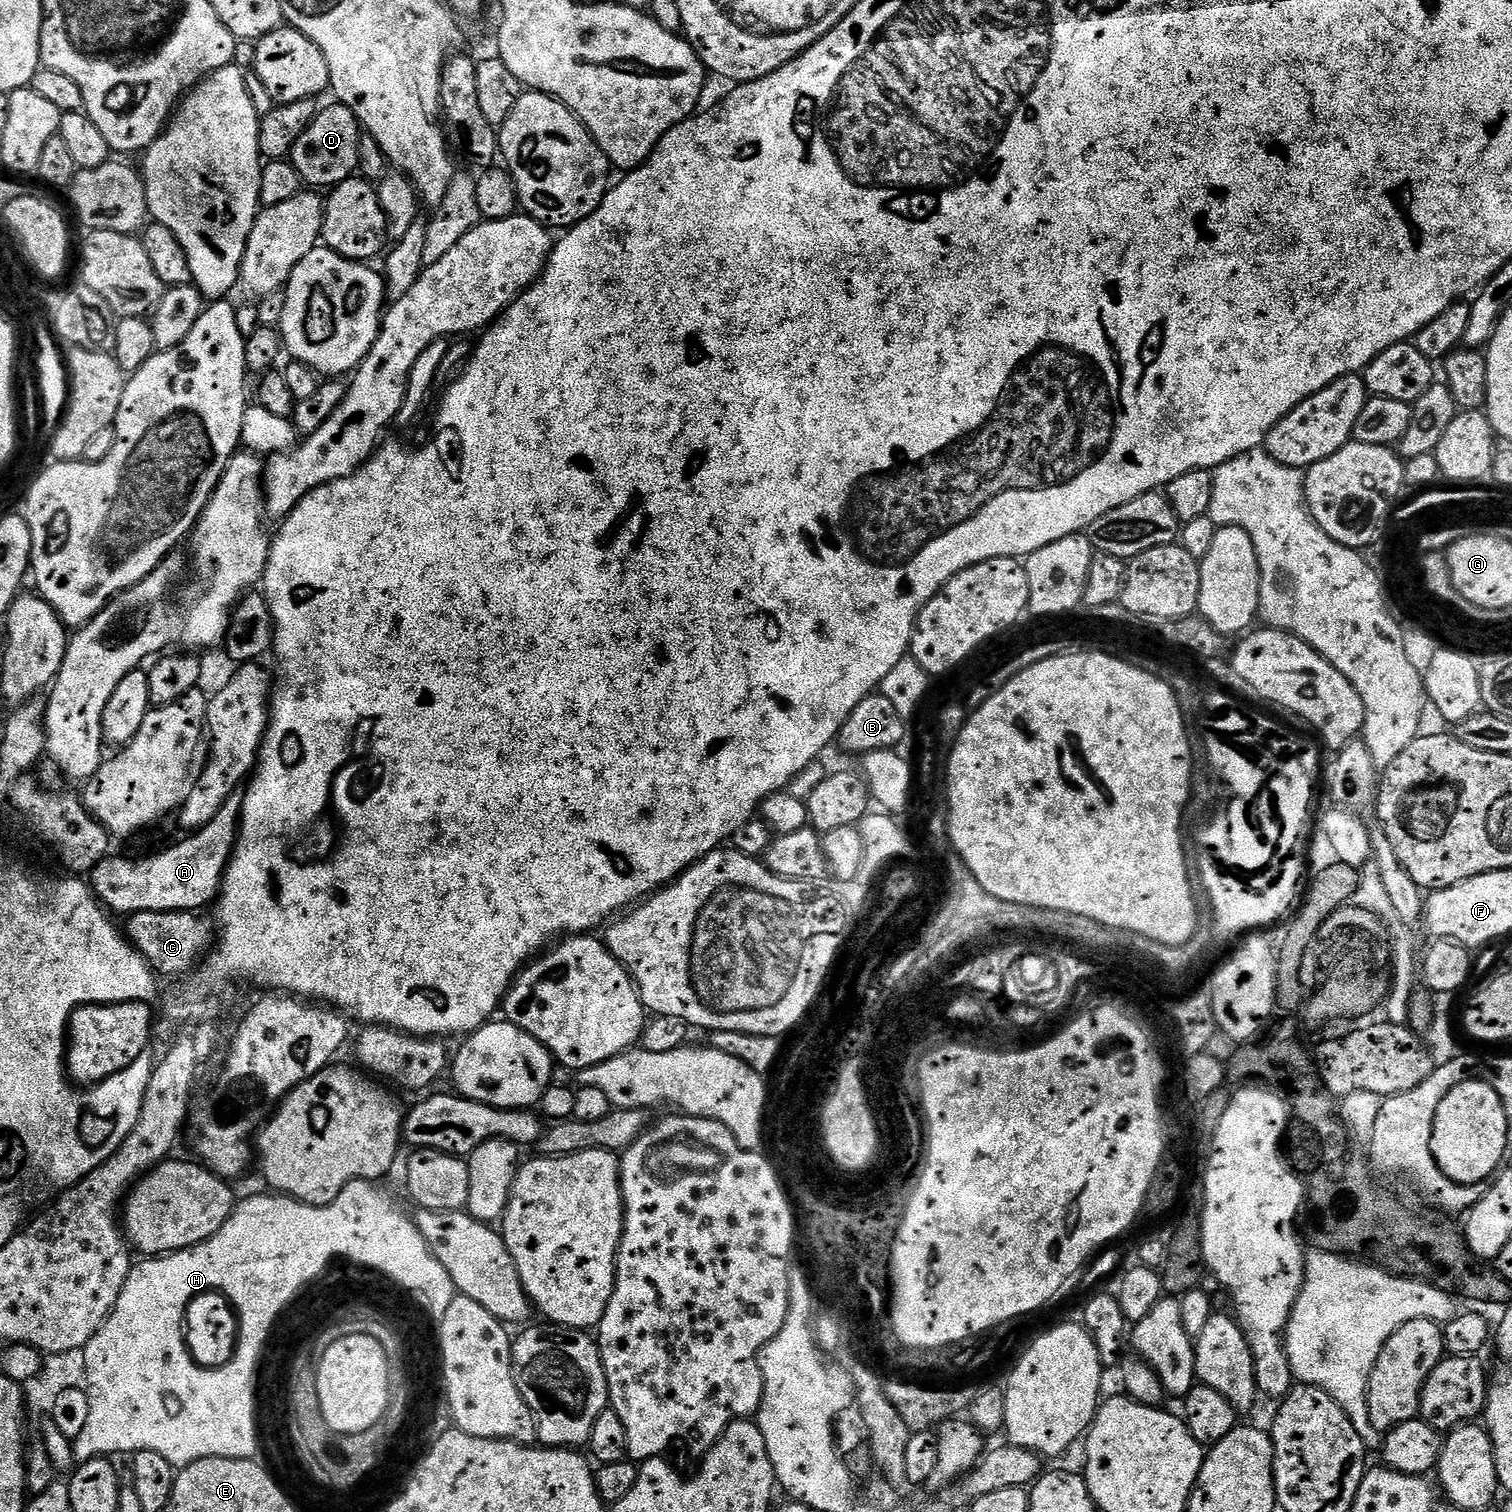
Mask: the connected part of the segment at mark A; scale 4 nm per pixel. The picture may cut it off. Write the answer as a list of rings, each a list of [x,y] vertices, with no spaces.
[[[231,798],[225,801],[224,805],[215,818],[206,826],[195,829],[185,840],[156,852],[153,856],[144,856],[141,860],[127,860],[124,856],[109,854],[105,856],[98,866],[94,866],[90,873],[90,887],[92,895],[100,901],[101,905],[109,913],[127,918],[154,910],[155,912],[196,912],[213,903],[220,894],[220,883],[224,881],[224,872],[228,868],[228,860],[232,857],[232,850],[236,847],[238,835],[238,821],[242,804],[239,799]]]

